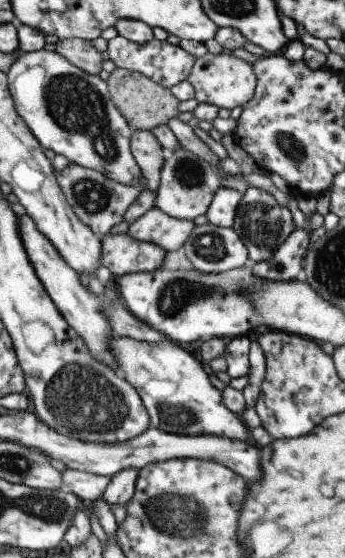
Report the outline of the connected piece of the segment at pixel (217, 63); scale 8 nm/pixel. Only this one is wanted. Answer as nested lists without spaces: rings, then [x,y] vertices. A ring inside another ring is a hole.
[[[208,53],[196,59],[187,80],[195,90],[195,99],[198,104],[216,105],[222,109],[232,110],[234,107],[244,106],[254,98],[257,75],[254,73],[252,64],[240,57]]]

